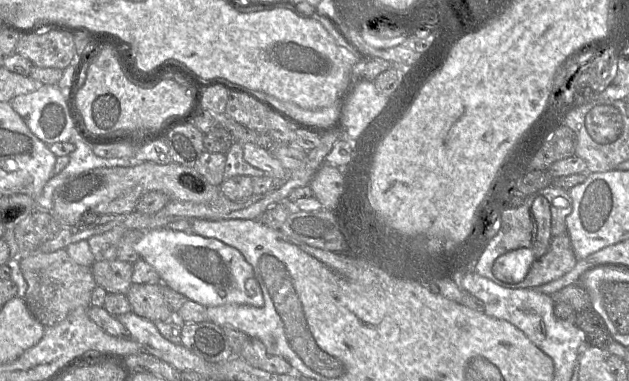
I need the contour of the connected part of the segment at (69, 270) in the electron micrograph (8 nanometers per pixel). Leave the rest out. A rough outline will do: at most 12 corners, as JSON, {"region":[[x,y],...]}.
{"region":[[65,249],[19,260],[24,300],[44,326],[89,307],[91,267]]}

